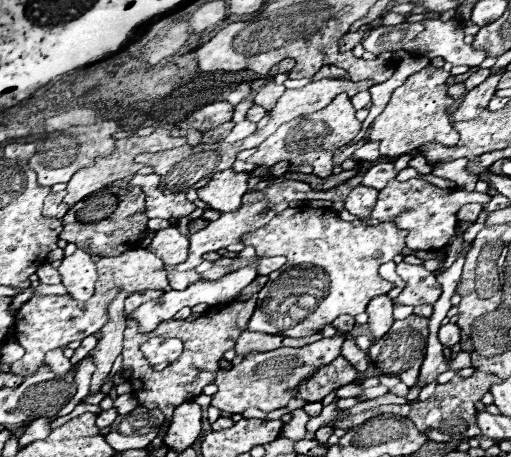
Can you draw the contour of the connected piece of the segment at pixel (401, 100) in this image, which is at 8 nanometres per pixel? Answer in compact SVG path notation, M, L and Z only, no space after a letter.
M428 66L428 68L408 76L406 82L394 90L388 106L372 122L368 136L366 136L370 142L380 142L382 156L398 158L402 154L418 150L426 142L436 142L448 147L458 143L460 136L454 130L450 116L448 116L448 108L452 102L452 98L446 94L448 78L450 78L450 74L446 70Z

